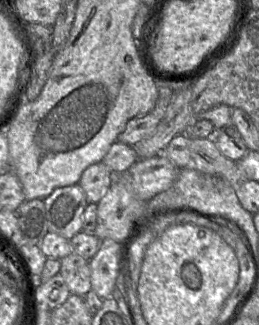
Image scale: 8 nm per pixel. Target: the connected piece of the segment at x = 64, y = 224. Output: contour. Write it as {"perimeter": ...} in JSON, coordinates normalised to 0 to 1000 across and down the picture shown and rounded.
{"perimeter":[[[305,566],[216,578],[170,612],[185,714],[274,735],[317,711],[317,665],[336,628]]]}

